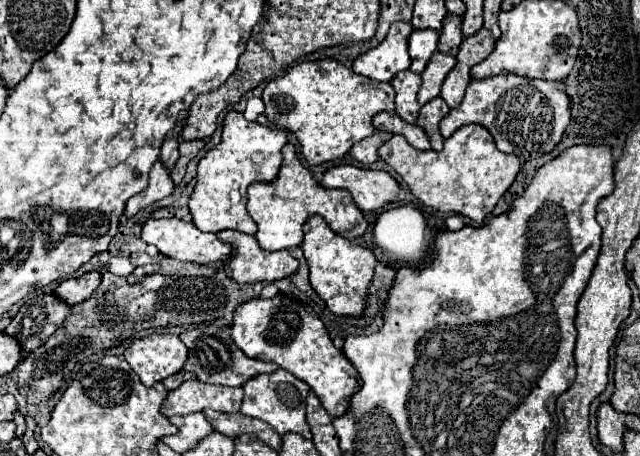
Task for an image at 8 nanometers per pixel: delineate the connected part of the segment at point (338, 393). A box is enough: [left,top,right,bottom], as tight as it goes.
[231,293,359,417]

